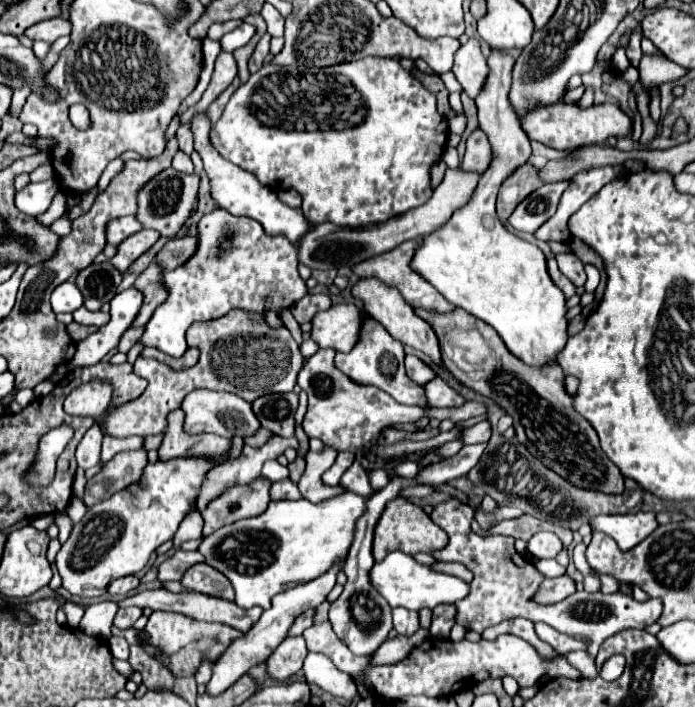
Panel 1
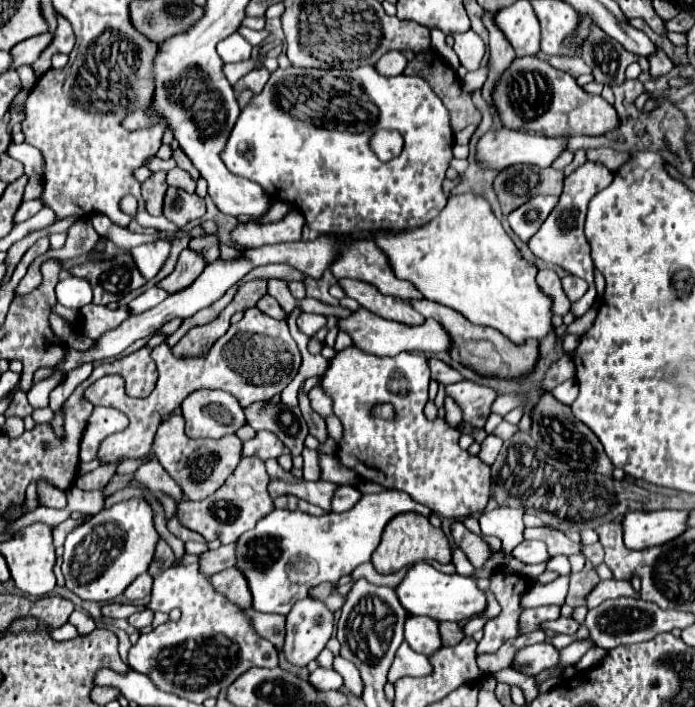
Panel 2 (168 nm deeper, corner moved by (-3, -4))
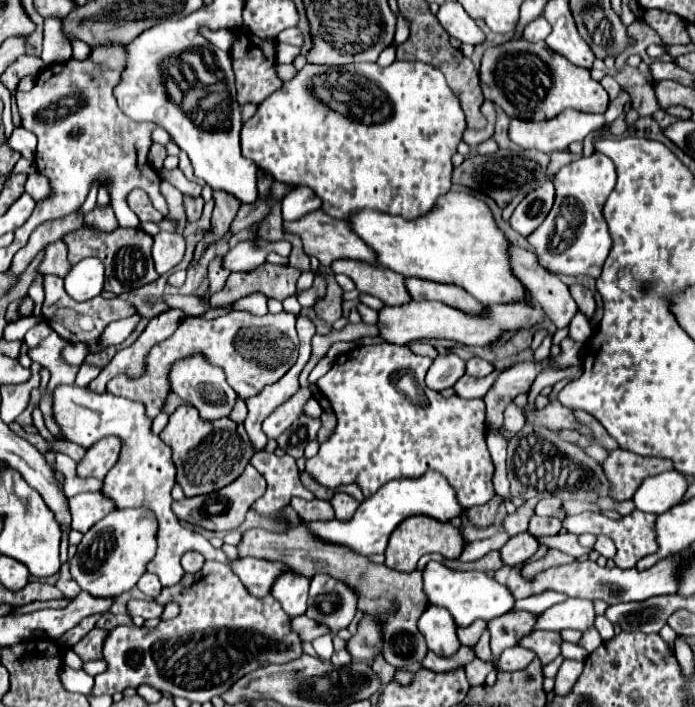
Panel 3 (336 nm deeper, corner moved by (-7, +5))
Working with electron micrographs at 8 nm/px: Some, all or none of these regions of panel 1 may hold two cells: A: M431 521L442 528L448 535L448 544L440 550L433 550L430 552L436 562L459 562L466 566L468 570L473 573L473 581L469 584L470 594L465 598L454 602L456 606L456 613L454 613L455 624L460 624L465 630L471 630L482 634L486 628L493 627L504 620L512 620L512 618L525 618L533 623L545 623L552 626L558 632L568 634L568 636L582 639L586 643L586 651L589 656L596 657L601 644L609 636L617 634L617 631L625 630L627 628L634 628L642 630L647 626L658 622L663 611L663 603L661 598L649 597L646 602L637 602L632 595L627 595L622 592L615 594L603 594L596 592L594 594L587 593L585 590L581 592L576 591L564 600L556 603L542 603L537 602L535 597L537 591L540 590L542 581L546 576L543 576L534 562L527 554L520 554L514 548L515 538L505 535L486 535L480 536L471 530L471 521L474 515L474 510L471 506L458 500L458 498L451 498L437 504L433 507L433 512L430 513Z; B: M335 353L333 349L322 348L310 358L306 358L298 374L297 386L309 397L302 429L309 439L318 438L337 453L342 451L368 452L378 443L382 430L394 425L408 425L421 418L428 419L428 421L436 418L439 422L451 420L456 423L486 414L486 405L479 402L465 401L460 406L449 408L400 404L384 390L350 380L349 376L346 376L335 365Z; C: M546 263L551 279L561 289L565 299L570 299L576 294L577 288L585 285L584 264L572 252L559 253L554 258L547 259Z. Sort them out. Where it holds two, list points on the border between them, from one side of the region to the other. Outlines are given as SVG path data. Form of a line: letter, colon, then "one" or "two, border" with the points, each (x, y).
A: one
B: one
C: two, border (554, 257), (557, 267), (577, 287)

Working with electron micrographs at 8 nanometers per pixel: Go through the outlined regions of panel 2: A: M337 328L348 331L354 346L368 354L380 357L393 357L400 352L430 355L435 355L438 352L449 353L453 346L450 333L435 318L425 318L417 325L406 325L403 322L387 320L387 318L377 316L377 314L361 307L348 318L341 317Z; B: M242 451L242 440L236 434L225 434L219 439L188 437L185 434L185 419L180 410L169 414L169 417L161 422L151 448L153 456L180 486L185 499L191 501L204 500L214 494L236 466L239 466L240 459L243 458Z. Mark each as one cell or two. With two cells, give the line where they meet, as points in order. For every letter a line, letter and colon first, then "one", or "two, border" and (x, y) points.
A: one
B: one

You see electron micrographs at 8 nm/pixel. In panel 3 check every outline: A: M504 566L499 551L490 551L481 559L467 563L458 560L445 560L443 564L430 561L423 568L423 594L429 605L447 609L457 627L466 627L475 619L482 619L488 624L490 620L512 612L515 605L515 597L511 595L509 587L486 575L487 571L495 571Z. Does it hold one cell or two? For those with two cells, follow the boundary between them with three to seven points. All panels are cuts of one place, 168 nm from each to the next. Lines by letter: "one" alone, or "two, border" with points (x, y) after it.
A: two, border (443, 564), (451, 568), (475, 569), (485, 573)

